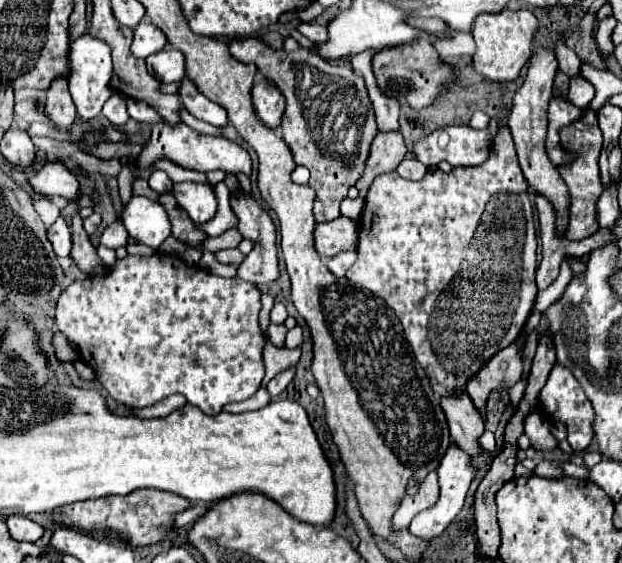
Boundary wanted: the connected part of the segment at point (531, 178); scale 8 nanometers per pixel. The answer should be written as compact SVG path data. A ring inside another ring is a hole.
M536 47L534 55L530 59L530 67L528 67L528 77L524 81L524 85L518 89L518 93L514 95L514 107L512 113L508 117L508 127L510 133L514 137L516 143L516 151L518 151L518 161L522 167L522 173L528 181L528 185L532 187L532 191L542 193L544 197L550 199L550 203L554 205L554 209L558 211L558 221L556 221L556 229L560 233L564 233L568 217L568 189L562 181L562 177L558 175L556 167L552 165L552 161L548 161L548 155L544 151L544 141L546 141L546 111L548 111L548 101L552 99L552 81L554 81L554 73L558 71L558 61L554 51L548 51L544 47Z

